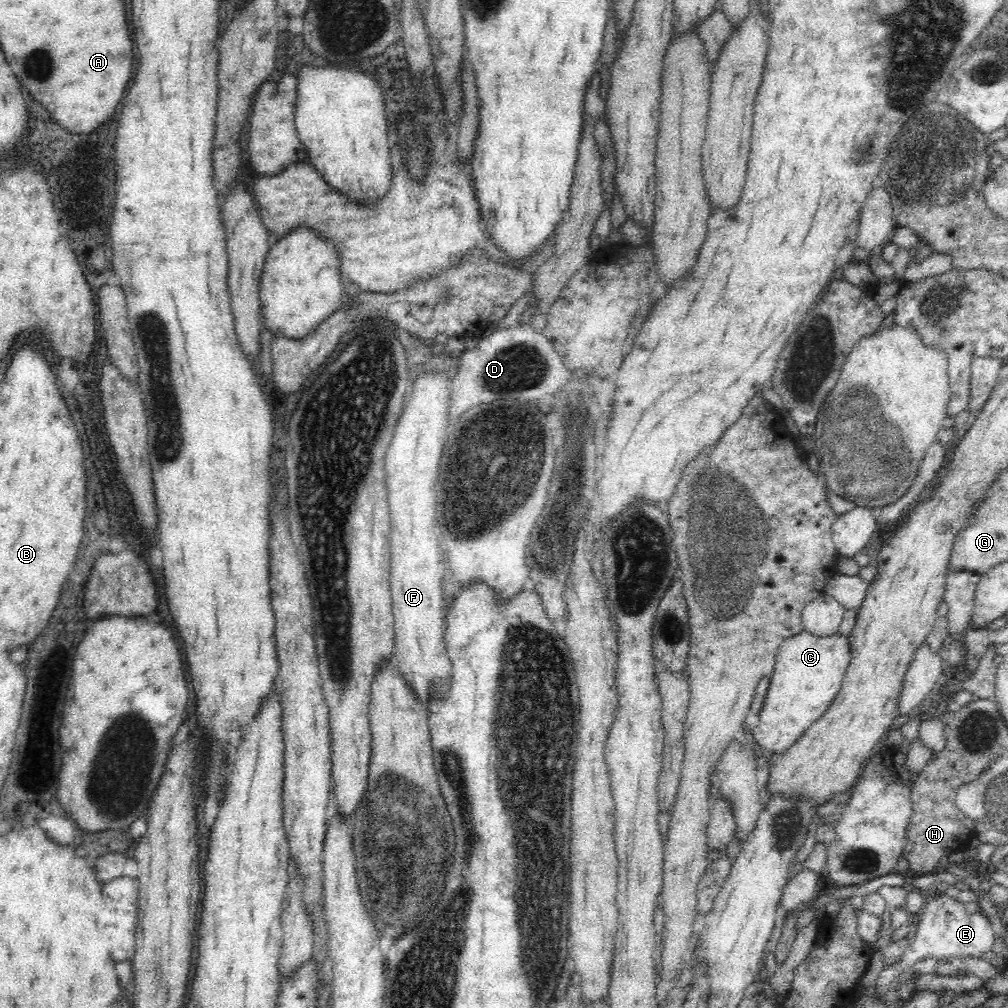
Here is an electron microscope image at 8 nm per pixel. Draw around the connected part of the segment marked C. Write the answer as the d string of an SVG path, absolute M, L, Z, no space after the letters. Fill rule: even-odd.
M800 631L795 636L785 639L778 649L774 664L774 672L770 678L770 686L760 710L758 724L752 729L752 735L766 755L781 753L788 750L816 722L832 704L842 686L844 674L850 664L850 644L845 634L836 633L832 636L815 636L808 631Z

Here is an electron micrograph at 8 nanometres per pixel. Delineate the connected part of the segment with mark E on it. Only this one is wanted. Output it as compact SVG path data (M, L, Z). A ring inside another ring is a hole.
M940 895L938 898L926 904L926 908L920 911L912 924L916 930L914 941L909 944L905 952L898 960L890 965L885 965L878 974L876 995L878 999L883 997L883 993L889 988L889 983L902 974L902 970L912 970L918 960L925 958L935 958L936 960L972 956L981 958L981 955L991 950L995 940L994 930L986 915L986 911L972 914L966 911L965 903L950 896Z

